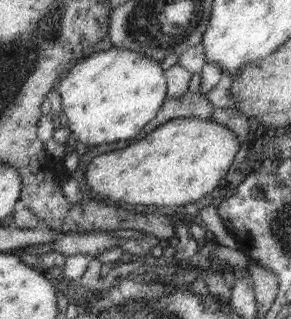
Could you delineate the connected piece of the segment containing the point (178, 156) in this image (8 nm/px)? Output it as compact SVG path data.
M178 118L162 124L136 144L96 156L88 164L86 184L101 200L116 205L144 210L182 210L186 204L210 196L212 190L224 181L240 146L226 125L199 118Z

